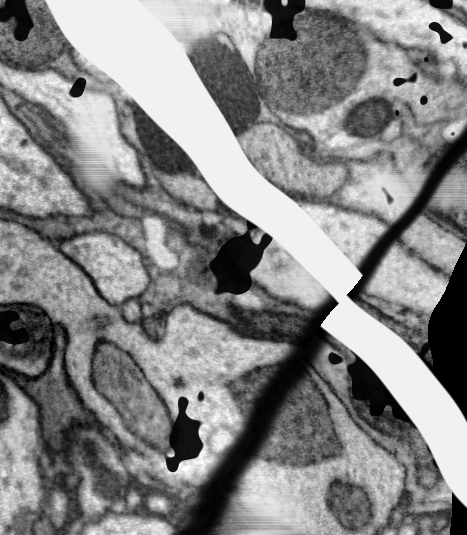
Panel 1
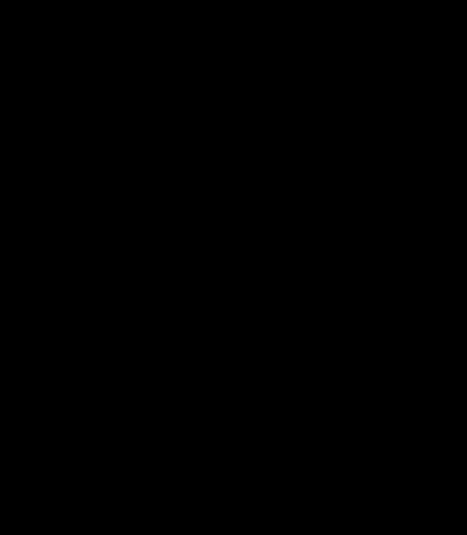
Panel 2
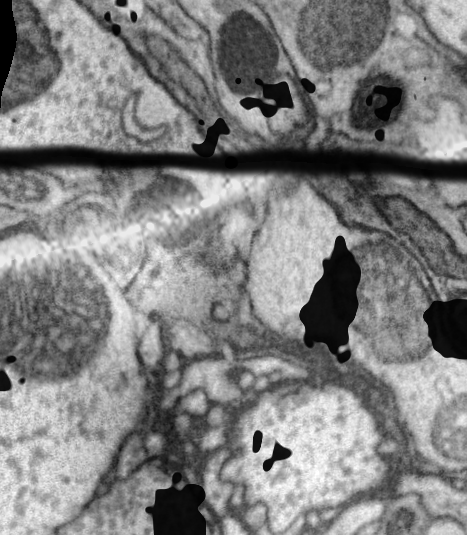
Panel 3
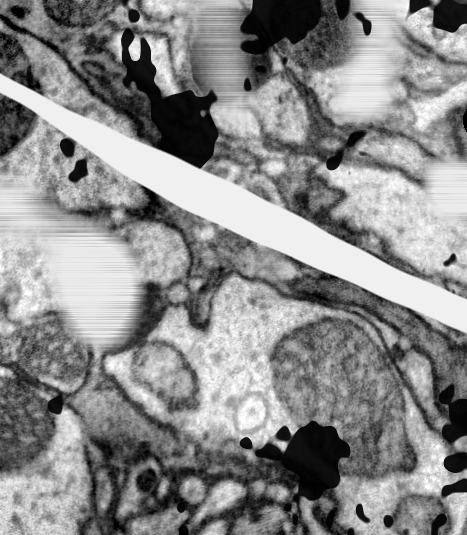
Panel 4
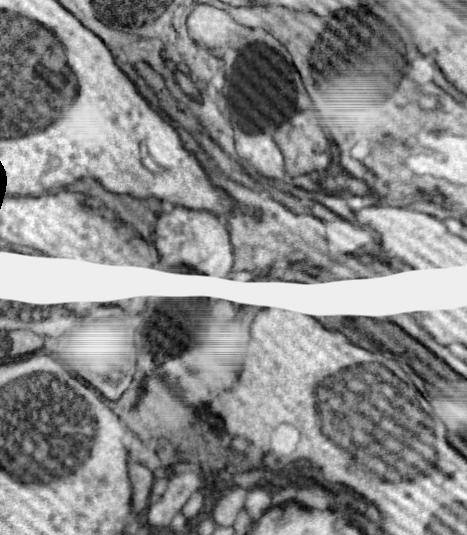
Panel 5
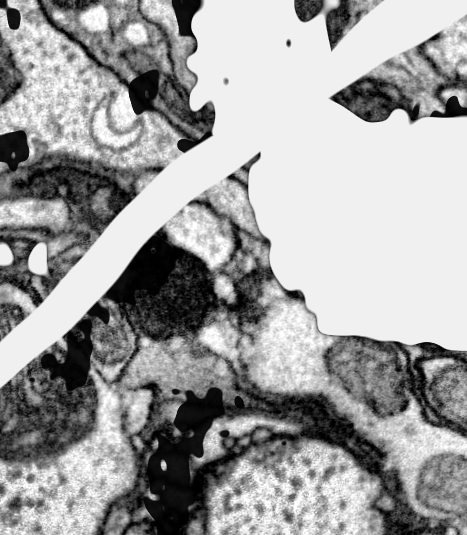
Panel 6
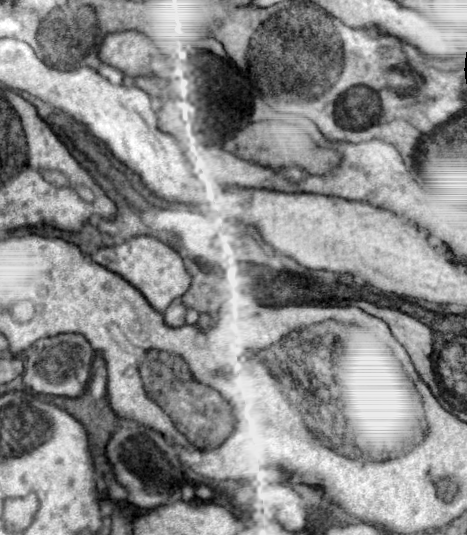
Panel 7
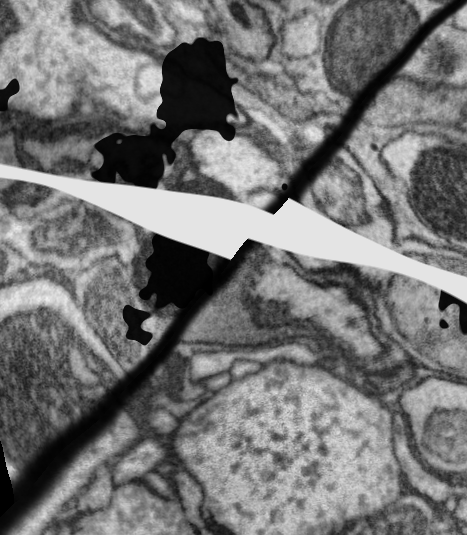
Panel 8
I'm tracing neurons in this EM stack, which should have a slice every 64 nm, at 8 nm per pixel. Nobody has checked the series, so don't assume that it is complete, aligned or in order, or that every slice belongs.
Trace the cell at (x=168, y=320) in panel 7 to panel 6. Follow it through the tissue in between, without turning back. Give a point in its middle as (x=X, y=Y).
(x=225, y=288)

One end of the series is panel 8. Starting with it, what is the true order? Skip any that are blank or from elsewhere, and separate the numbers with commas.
8, 6, 3, 5, 4, 1, 7

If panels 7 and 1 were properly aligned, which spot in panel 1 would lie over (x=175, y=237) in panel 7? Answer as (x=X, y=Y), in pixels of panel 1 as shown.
(x=133, y=238)

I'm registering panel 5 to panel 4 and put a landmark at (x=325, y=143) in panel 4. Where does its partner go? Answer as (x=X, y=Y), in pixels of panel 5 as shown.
(x=353, y=191)

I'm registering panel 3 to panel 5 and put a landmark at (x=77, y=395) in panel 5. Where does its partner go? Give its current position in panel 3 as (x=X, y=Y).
(x=82, y=270)

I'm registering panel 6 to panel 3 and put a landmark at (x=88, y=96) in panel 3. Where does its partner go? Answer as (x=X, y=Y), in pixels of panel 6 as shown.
(x=58, y=108)

